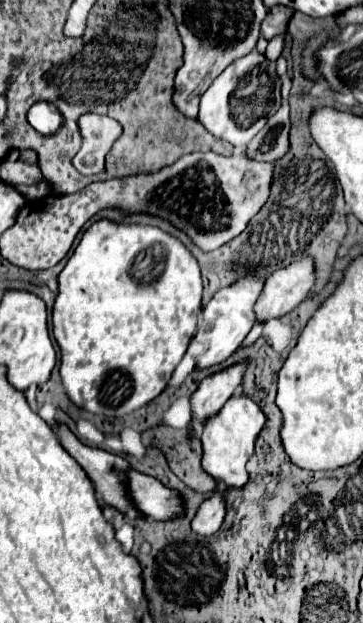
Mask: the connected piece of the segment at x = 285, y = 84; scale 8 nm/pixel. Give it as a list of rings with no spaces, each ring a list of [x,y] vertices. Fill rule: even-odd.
[[[285,78],[282,82],[281,96],[285,101],[279,107],[279,111],[269,117],[267,125],[247,143],[245,155],[255,161],[277,161],[289,151],[289,103],[287,100],[292,86],[291,78]]]

